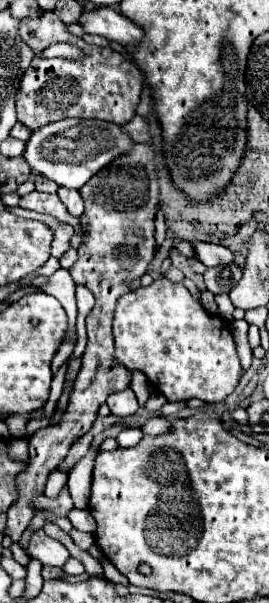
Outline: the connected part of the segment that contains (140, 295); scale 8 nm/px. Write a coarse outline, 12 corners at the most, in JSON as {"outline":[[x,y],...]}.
{"outline":[[160,277],[118,299],[117,362],[168,399],[222,403],[228,321]]}

